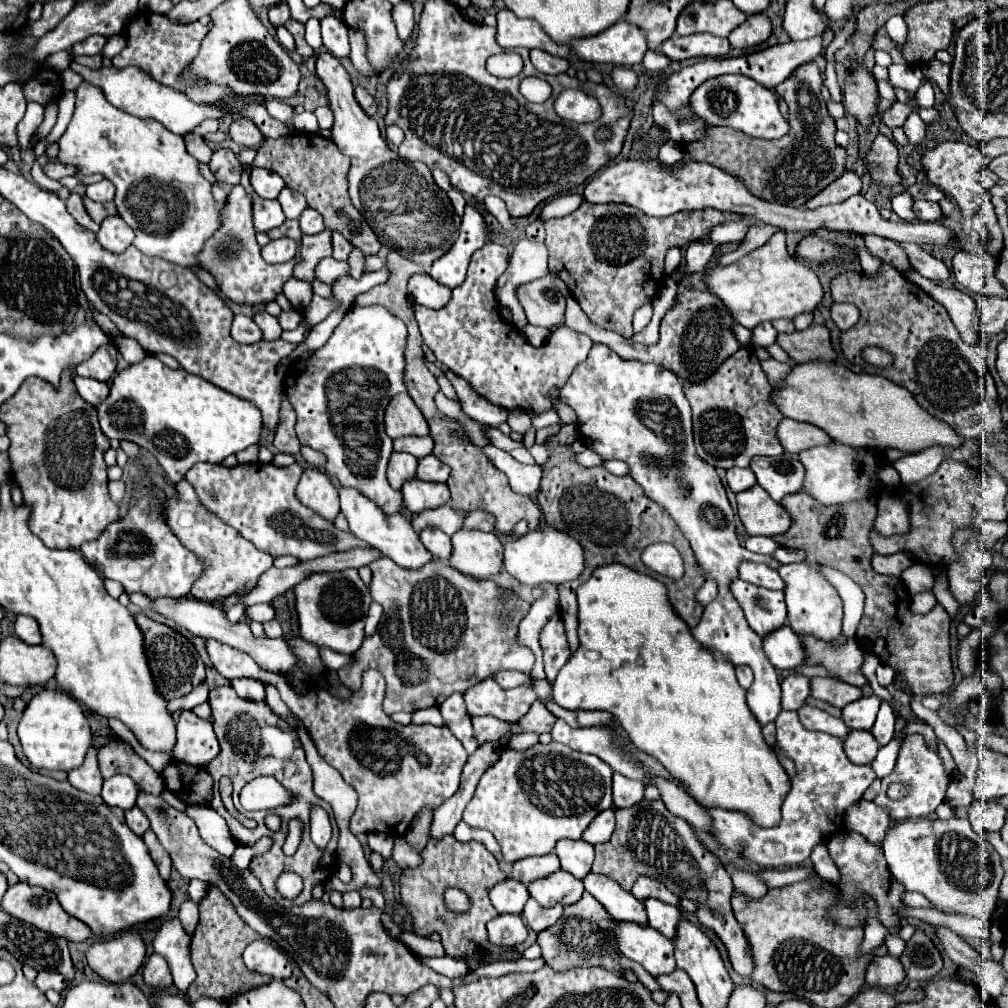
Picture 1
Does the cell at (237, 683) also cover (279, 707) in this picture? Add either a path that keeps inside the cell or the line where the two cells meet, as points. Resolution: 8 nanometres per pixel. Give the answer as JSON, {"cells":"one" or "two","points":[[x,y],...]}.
{"cells":"two","points":[[263,683],[266,689],[265,700]]}

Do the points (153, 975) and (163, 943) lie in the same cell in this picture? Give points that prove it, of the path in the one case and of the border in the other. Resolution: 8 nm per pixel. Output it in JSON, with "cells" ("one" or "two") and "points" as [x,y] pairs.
{"cells":"two","points":[[154,952],[157,952],[159,955],[162,955],[168,961],[173,976],[173,988]]}

